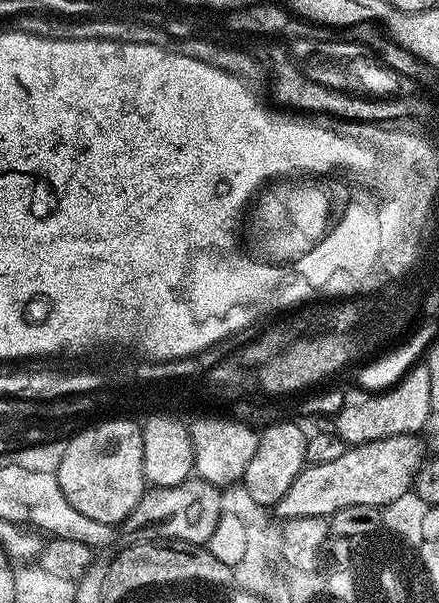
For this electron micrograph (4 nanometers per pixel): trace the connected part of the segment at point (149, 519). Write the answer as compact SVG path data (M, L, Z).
M190 477L170 487L153 487L146 490L139 505L131 509L123 524L124 534L130 536L150 532L161 541L181 540L208 544L211 533L215 533L215 525L219 525L223 510L221 495L222 492L214 483L208 483L200 477Z

